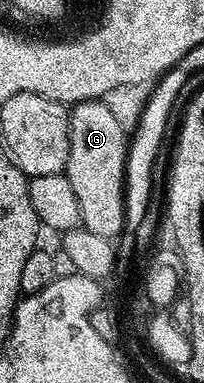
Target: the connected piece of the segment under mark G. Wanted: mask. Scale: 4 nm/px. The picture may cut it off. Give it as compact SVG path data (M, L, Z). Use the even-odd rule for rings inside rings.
M105 101L79 102L70 110L70 147L65 176L76 192L76 201L80 204L82 226L96 236L117 239L117 234L126 226L126 200L124 183L126 180L126 152L128 149L128 131L123 126L123 119L113 114Z

